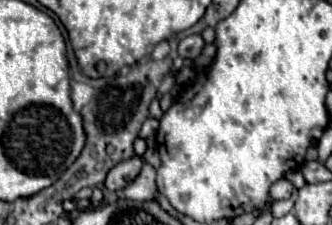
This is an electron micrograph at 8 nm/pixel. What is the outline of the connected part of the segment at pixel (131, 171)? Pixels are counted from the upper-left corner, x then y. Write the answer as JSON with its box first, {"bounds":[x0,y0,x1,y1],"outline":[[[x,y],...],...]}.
{"bounds":[106,157,142,191],"outline":[[[132,157],[130,161],[124,161],[122,165],[116,165],[114,169],[110,169],[110,173],[106,175],[106,189],[110,191],[120,191],[122,187],[126,187],[138,173],[140,173],[142,161],[140,157]]]}

